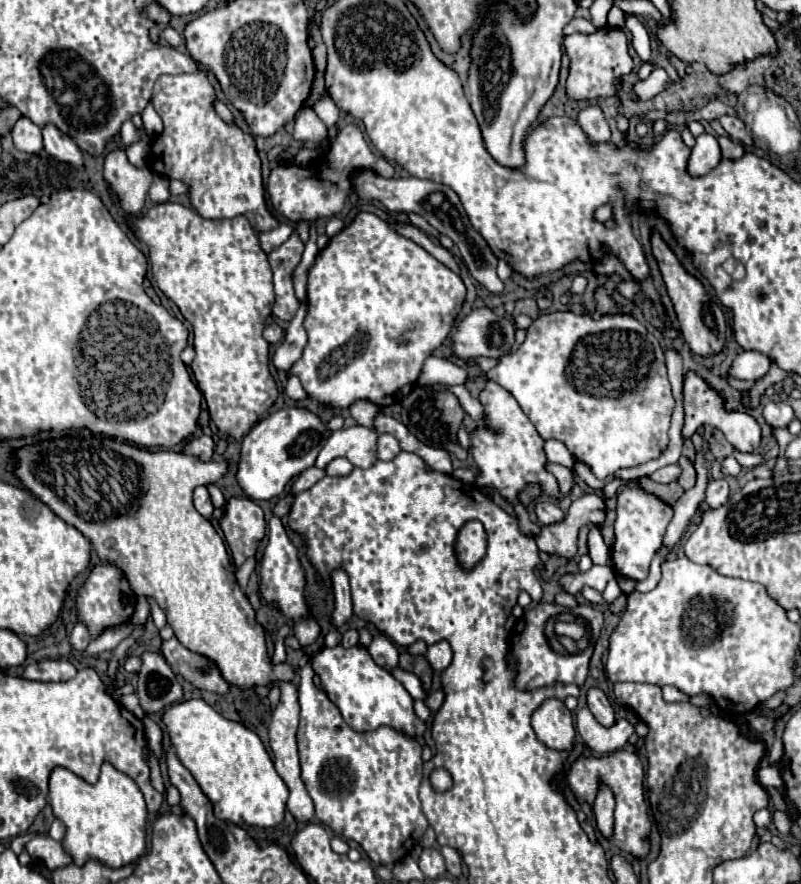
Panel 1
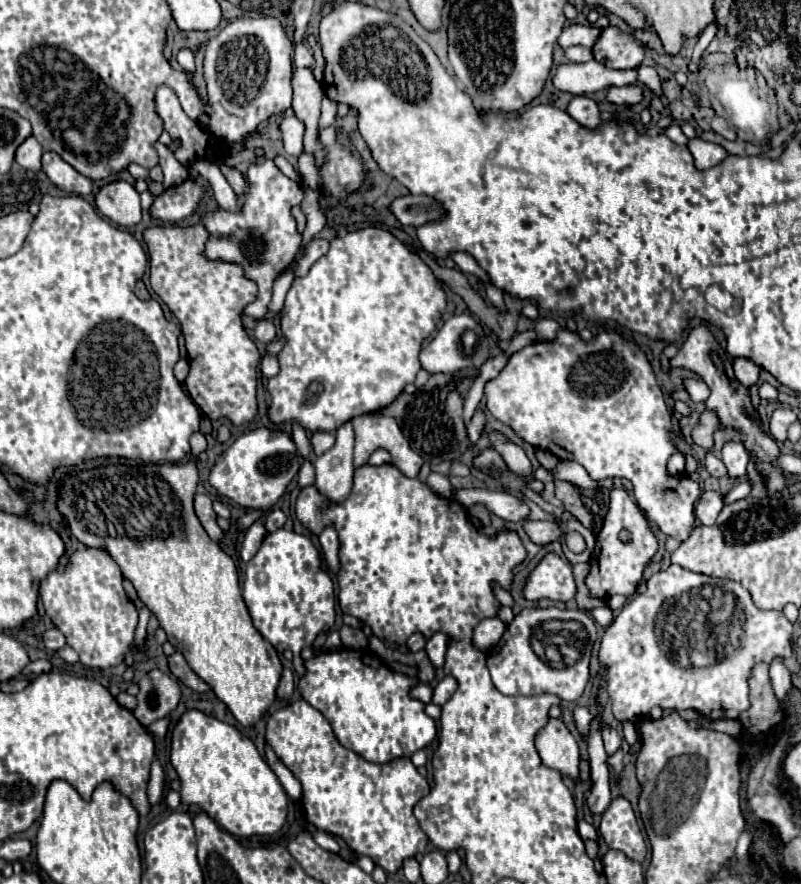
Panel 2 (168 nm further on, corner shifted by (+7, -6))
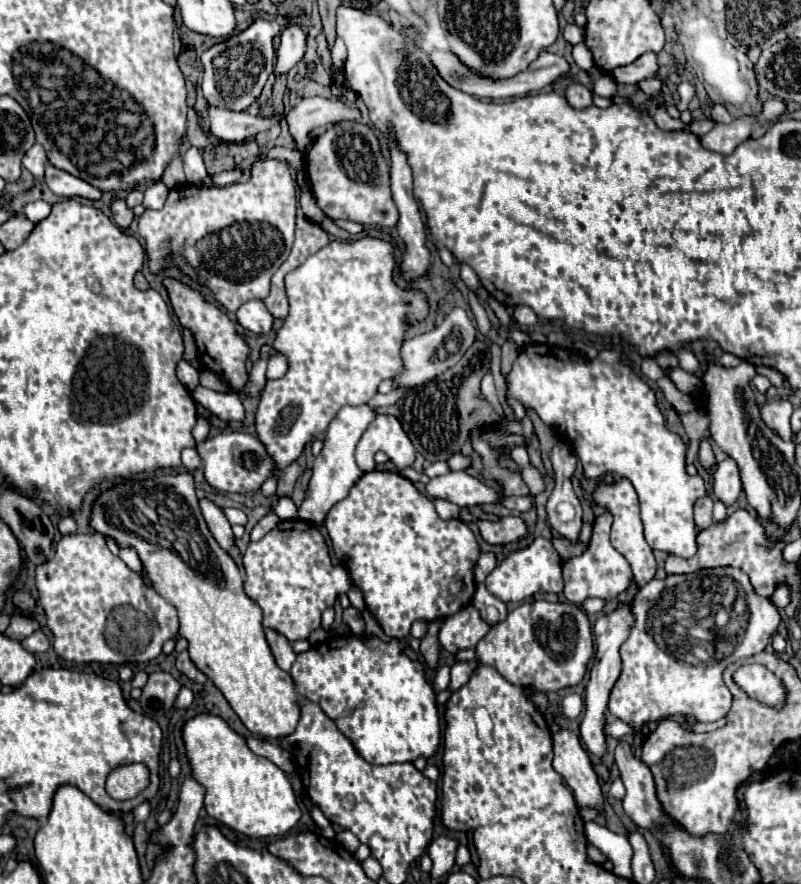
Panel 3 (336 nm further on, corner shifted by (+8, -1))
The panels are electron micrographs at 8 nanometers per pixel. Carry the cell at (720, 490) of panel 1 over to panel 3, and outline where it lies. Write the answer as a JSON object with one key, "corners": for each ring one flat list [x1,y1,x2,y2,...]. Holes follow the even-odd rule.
{"corners":[[703,496,695,502,695,524,697,528,709,528,713,524,713,500,711,496]]}

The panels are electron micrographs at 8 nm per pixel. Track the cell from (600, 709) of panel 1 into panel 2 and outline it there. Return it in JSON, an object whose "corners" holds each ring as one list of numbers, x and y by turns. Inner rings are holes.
{"corners":[[604,725,602,727,602,737,604,737,604,747,606,747,608,755,614,755,622,747,622,737,616,733,616,729]]}

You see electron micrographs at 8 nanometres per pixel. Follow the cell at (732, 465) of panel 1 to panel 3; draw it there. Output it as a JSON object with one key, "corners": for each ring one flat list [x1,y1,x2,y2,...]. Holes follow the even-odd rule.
{"corners":[[701,440,701,448,699,448,699,462,703,468,711,470,717,462,715,462,715,454,711,450,711,444,707,440]]}

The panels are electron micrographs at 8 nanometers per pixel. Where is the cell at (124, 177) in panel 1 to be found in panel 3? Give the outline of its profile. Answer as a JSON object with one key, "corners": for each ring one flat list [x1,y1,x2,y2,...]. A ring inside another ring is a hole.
{"corners":[[113,198,111,204,109,204,111,212,113,212,113,222,119,226,119,228,129,228,129,224,133,222,133,210,125,204,123,198]]}

